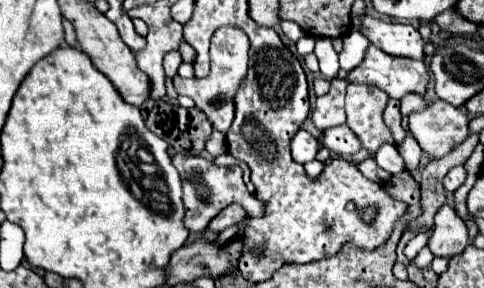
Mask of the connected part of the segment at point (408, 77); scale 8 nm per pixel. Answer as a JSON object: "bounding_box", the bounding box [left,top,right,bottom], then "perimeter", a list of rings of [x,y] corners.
{"bounding_box":[348,45,430,101],"perimeter":[[[370,45],[364,63],[350,71],[348,81],[374,85],[388,93],[388,97],[400,101],[408,93],[424,95],[428,89],[430,73],[422,61],[390,57],[382,49]]]}

